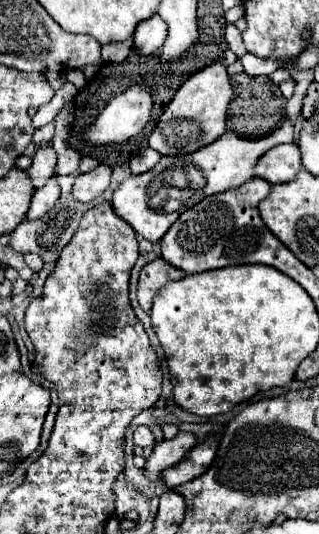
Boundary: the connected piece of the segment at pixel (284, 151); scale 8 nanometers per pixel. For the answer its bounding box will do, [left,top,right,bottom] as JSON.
[255,144,301,184]

